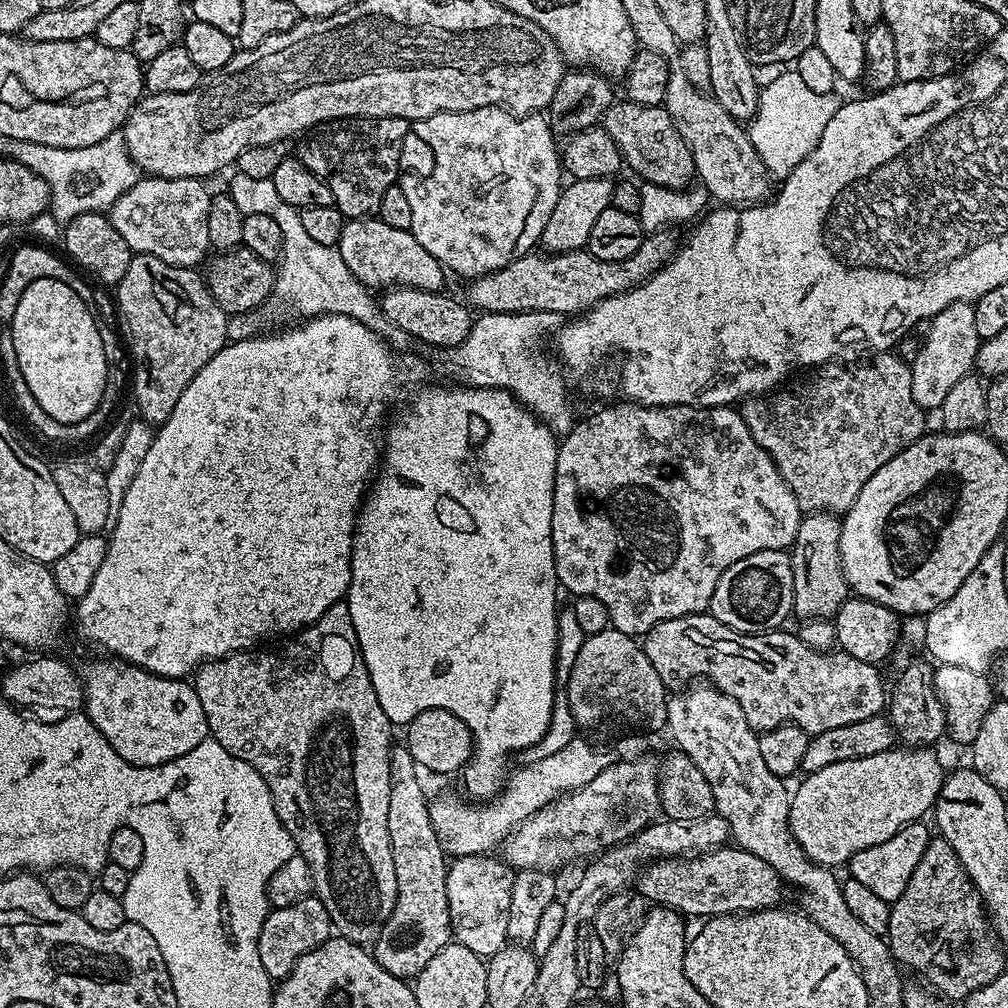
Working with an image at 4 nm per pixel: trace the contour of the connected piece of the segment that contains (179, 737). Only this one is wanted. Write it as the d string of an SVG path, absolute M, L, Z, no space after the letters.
M103 658L96 660L85 672L82 672L84 681L83 711L92 719L94 726L114 746L114 750L126 762L139 768L159 768L160 765L182 758L194 750L204 740L209 739L206 714L202 710L202 702L198 702L195 687L187 679L171 680L165 676L156 676L128 663L127 660Z

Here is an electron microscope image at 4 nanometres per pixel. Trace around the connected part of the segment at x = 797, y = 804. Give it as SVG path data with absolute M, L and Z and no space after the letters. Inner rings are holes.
M894 746L889 752L870 754L870 758L850 758L850 762L834 762L822 770L809 772L791 793L788 828L802 850L815 862L833 870L847 865L858 850L878 846L886 838L894 838L907 824L915 824L933 811L940 787L944 785L946 768L940 765L931 747Z

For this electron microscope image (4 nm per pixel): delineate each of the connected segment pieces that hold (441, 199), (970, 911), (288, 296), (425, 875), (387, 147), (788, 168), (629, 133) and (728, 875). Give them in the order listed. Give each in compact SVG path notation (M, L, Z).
M496 104L465 112L439 112L425 120L415 121L414 136L417 136L432 151L436 165L433 166L429 176L407 176L404 174L399 177L398 183L402 194L406 194L406 198L410 201L412 215L410 231L414 234L414 238L418 238L418 242L422 242L422 246L426 246L426 250L430 250L430 254L434 254L434 258L438 258L438 262L444 265L449 273L457 272L460 276L468 276L467 278L484 276L488 272L496 272L500 268L505 268L506 265L518 258L529 255L539 245L540 235L542 230L546 230L546 222L554 210L554 202L558 202L562 187L562 179L560 180L560 176L562 177L562 156L558 151L558 140L543 115L517 114L509 112L506 108L500 108Z
M943 838L929 839L926 846L926 854L922 854L922 862L918 862L918 866L914 868L914 874L910 878L910 882L906 882L906 890L902 890L902 894L891 901L892 909L890 910L890 926L888 927L888 949L891 950L893 958L901 969L913 972L931 991L939 994L943 999L949 1002L963 1002L967 996L974 994L974 990L982 990L982 986L986 986L990 982L994 982L994 978L998 978L1006 970L1004 964L1004 956L1006 949L1000 944L1000 939L990 923L989 917L986 915L984 899L978 894L978 890L973 886L972 879L968 877L968 871L962 866L962 862L958 858L958 854L954 854L954 846L950 846L950 842Z
M236 172L233 180L226 188L227 195L234 198L234 206L242 210L244 216L250 214L266 214L278 222L278 230L282 230L282 246L276 268L276 285L272 287L272 297L263 308L255 312L243 312L241 316L228 317L229 341L249 340L257 335L267 324L283 318L287 312L293 312L296 318L313 316L345 316L354 318L354 322L362 322L370 330L393 346L399 346L406 340L402 330L398 330L386 318L380 308L377 297L354 274L350 274L350 266L342 262L342 254L337 246L322 246L318 241L306 235L302 227L300 209L290 206L290 202L282 202L274 182L266 178L250 178L247 174Z
M406 746L393 747L390 758L392 773L390 774L390 842L394 854L394 870L398 890L396 891L396 905L390 914L390 918L382 926L380 936L374 945L376 960L390 974L401 978L415 978L448 944L453 943L452 923L450 922L450 906L446 902L446 877L448 877L449 861L438 842L438 834L434 834L434 826L430 822L430 810L428 809L429 797L424 797L424 788L416 777L418 768L410 750Z
M353 116L350 120L338 120L329 123L327 126L317 127L315 130L309 131L303 137L304 140L300 144L300 152L298 158L302 162L302 166L306 166L306 170L310 170L310 174L318 174L318 178L322 178L322 182L326 182L326 186L330 186L330 194L334 194L334 204L338 211L349 220L366 220L375 217L382 206L382 198L386 194L386 190L390 190L392 184L397 183L398 177L401 175L400 155L404 152L404 139L410 136L409 121L398 118L397 116Z
M795 70L780 72L769 84L760 89L758 110L747 125L746 131L758 158L773 177L783 178L791 174L815 148L826 130L826 122L834 118L841 101L833 94L818 94L810 90Z
M627 98L621 100L621 104L614 102L606 110L602 127L610 138L614 138L618 150L624 155L625 165L629 169L632 167L641 181L649 180L652 183L649 185L657 189L687 189L697 179L696 167L690 146L686 146L682 134L678 134L674 126L674 118L670 118L661 105L642 106Z
M725 846L691 858L652 861L639 873L638 891L649 905L672 908L685 918L711 918L777 907L786 888L770 862L762 862L741 848Z

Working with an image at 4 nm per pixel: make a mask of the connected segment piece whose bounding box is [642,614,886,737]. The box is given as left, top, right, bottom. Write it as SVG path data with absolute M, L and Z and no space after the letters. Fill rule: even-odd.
M710 614L683 616L682 618L670 618L669 620L658 622L658 626L654 626L642 637L642 647L646 657L649 658L651 665L654 666L654 669L656 669L660 679L668 690L683 690L693 682L703 678L712 687L722 690L726 694L730 694L730 698L734 698L734 702L738 702L738 706L742 706L742 714L746 714L746 722L750 722L750 726L758 734L769 732L783 724L796 724L802 730L806 730L809 737L814 737L822 734L822 730L835 730L838 726L850 726L850 722L862 722L862 718L878 716L885 711L886 688L884 692L884 676L880 673L881 669L877 665L871 664L870 662L862 662L862 658L854 658L850 654L839 650L819 652L808 646L806 642L800 640L798 635L784 631L777 630L775 632L749 634L746 632L736 632L730 626L726 626L722 622L715 620Z

